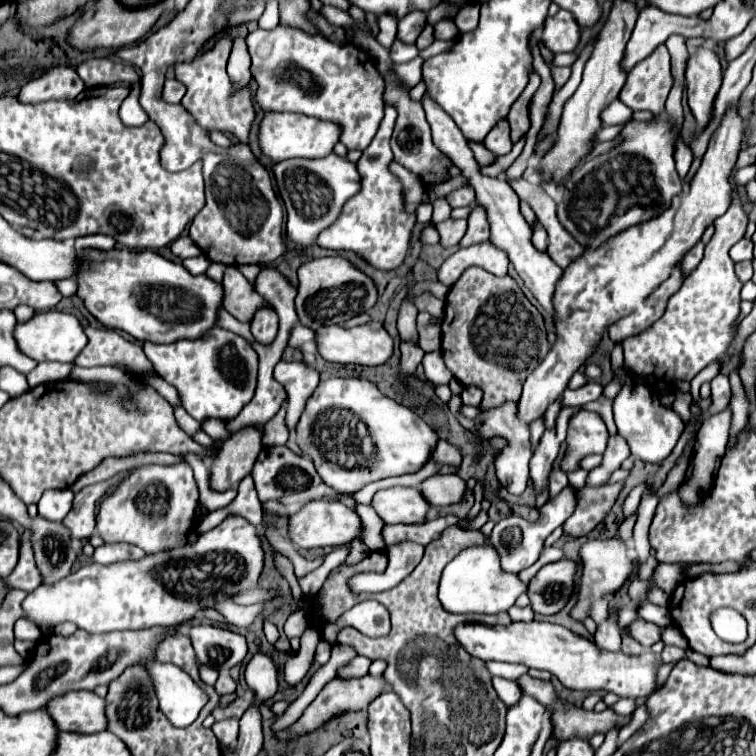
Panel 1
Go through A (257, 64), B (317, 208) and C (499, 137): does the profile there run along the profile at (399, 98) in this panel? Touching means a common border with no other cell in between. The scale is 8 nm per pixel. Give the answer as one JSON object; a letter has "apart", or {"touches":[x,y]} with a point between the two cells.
{"A":{"touches":[375,65]},"B":"apart","C":"apart"}

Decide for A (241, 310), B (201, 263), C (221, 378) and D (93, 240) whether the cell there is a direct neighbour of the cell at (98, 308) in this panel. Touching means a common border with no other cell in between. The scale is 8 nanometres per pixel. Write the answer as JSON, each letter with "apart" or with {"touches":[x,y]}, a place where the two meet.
{"A":{"touches":[222,294]},"B":{"touches":[189,271]},"C":{"touches":[179,339]},"D":{"touches":[97,248]}}

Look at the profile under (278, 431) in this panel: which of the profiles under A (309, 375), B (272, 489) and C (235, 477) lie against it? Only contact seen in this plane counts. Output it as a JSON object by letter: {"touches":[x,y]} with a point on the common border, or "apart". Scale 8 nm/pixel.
{"A":{"touches":[285,415]},"B":{"touches":[274,445]},"C":{"touches":[262,435]}}

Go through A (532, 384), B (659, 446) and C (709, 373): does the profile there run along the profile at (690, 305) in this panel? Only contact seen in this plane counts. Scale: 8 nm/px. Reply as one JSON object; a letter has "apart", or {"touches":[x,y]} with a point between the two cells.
{"A":{"touches":[729,205]},"B":{"touches":[641,379]},"C":{"touches":[707,365]}}

